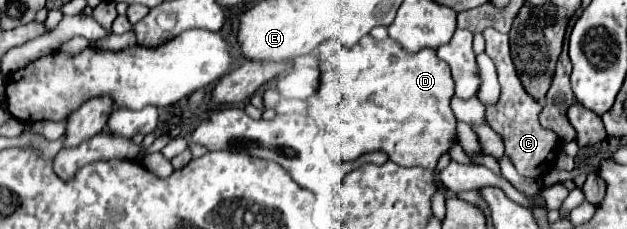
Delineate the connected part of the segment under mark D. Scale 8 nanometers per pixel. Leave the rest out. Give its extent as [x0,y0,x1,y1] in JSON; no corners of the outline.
[308,35,456,169]

